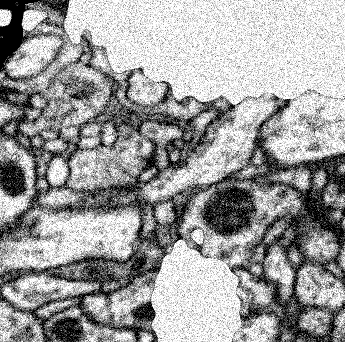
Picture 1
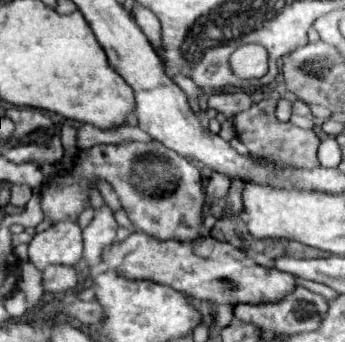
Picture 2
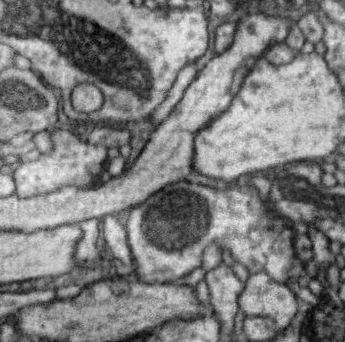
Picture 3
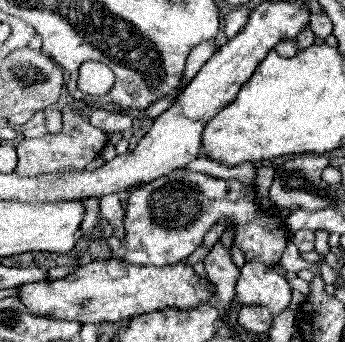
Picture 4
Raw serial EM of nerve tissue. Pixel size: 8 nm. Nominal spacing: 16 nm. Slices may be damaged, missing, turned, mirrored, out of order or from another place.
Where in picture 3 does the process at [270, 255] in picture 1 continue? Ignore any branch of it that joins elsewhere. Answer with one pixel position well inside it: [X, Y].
[226, 288]

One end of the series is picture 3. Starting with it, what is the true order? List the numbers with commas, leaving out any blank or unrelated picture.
3, 4, 2, 1

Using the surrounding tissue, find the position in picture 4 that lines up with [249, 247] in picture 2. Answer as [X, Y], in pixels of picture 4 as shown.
[72, 262]

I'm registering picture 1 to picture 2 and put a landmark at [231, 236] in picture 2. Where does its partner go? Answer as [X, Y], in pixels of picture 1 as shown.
[147, 263]

